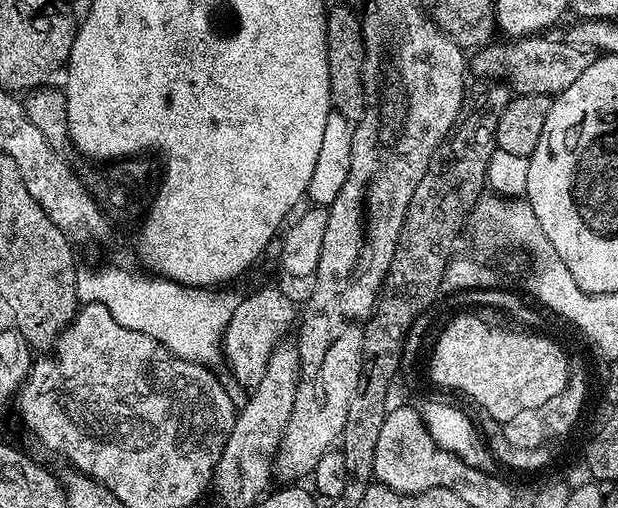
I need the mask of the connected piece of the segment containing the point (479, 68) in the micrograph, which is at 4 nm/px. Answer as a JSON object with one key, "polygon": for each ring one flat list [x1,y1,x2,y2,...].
{"polygon":[[546,34,528,35,521,39,503,41,507,43,492,42,490,45,480,47,470,56,469,71,483,81,502,81,511,88,512,92,520,95,549,95,556,96,591,64,592,56,586,51,569,45,562,38,546,39]]}

